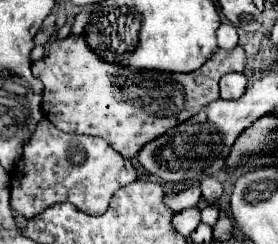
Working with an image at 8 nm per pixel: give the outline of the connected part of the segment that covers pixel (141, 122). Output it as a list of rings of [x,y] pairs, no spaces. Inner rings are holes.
[[[70,34],[50,44],[48,54],[32,64],[32,74],[46,86],[42,110],[56,128],[100,136],[124,158],[134,158],[144,144],[188,120],[202,106],[218,100],[218,80],[228,72],[242,72],[244,64],[246,54],[236,46],[236,50],[218,50],[212,60],[192,74],[136,70],[102,60],[88,46],[84,34]]]

